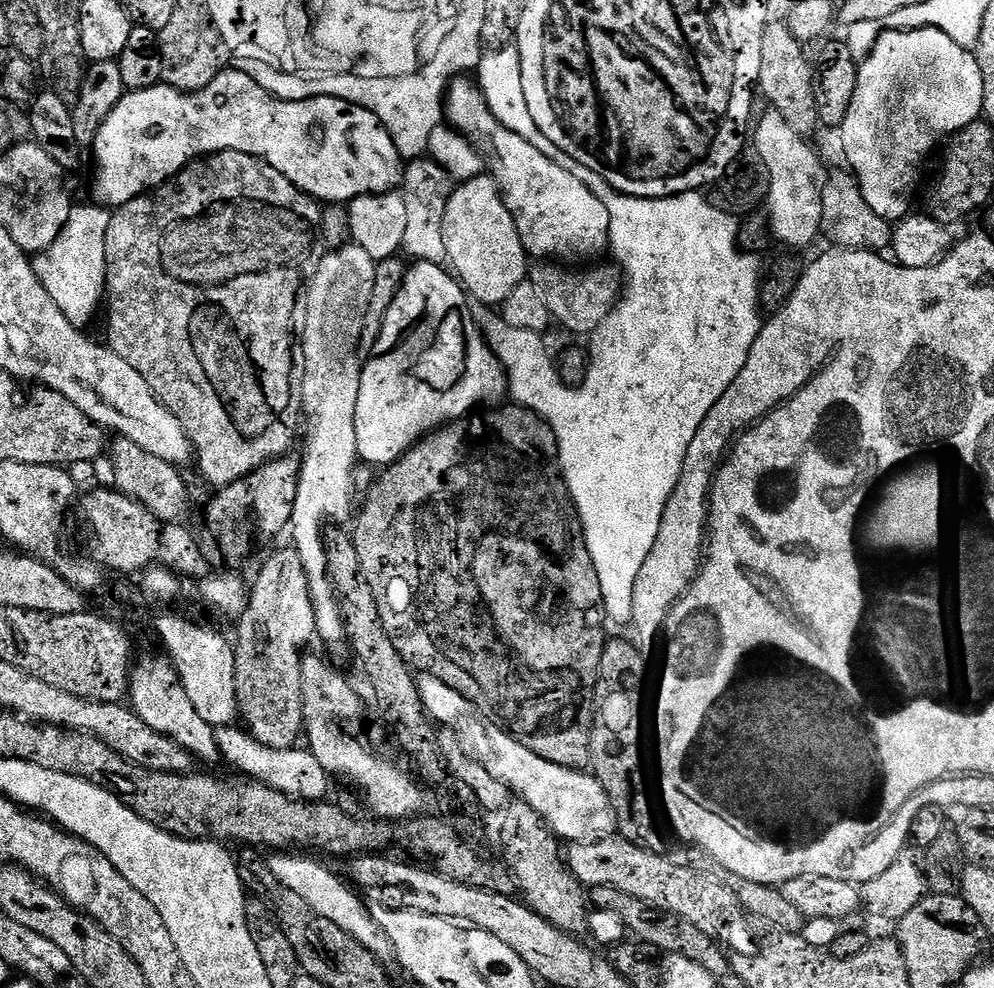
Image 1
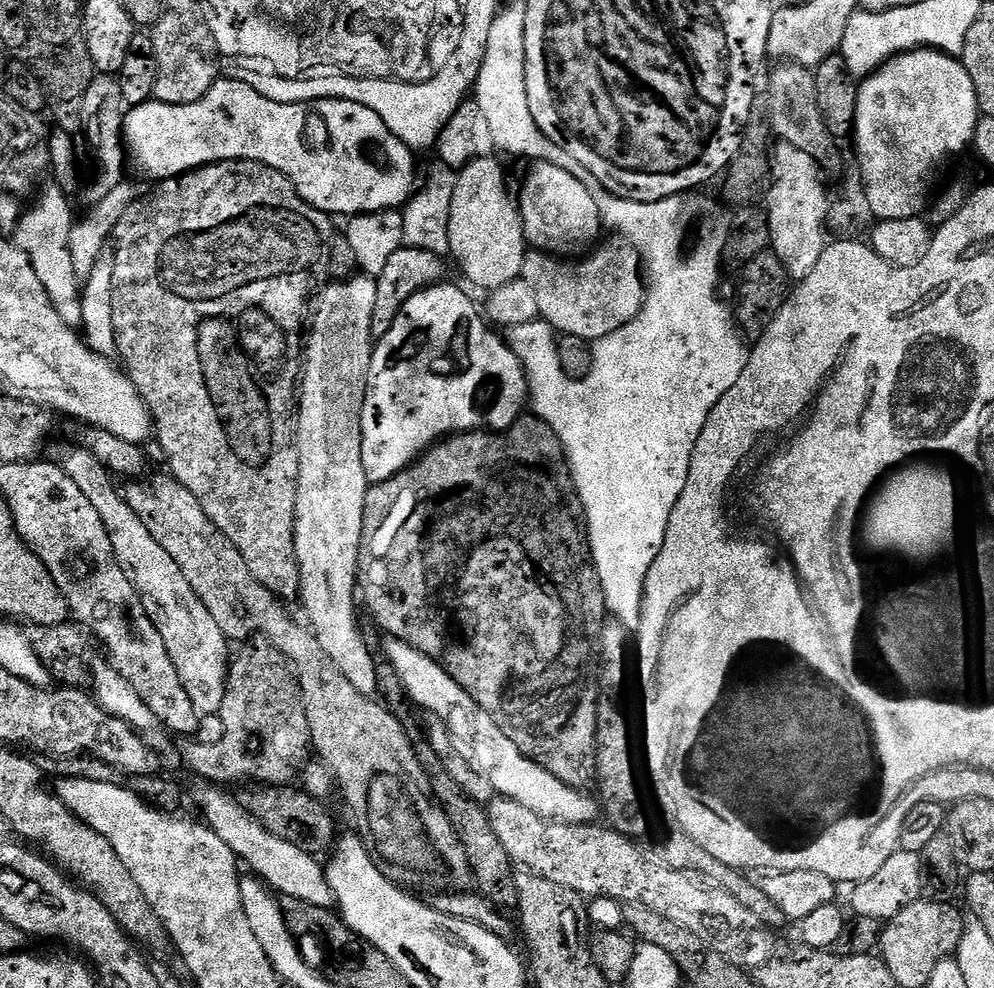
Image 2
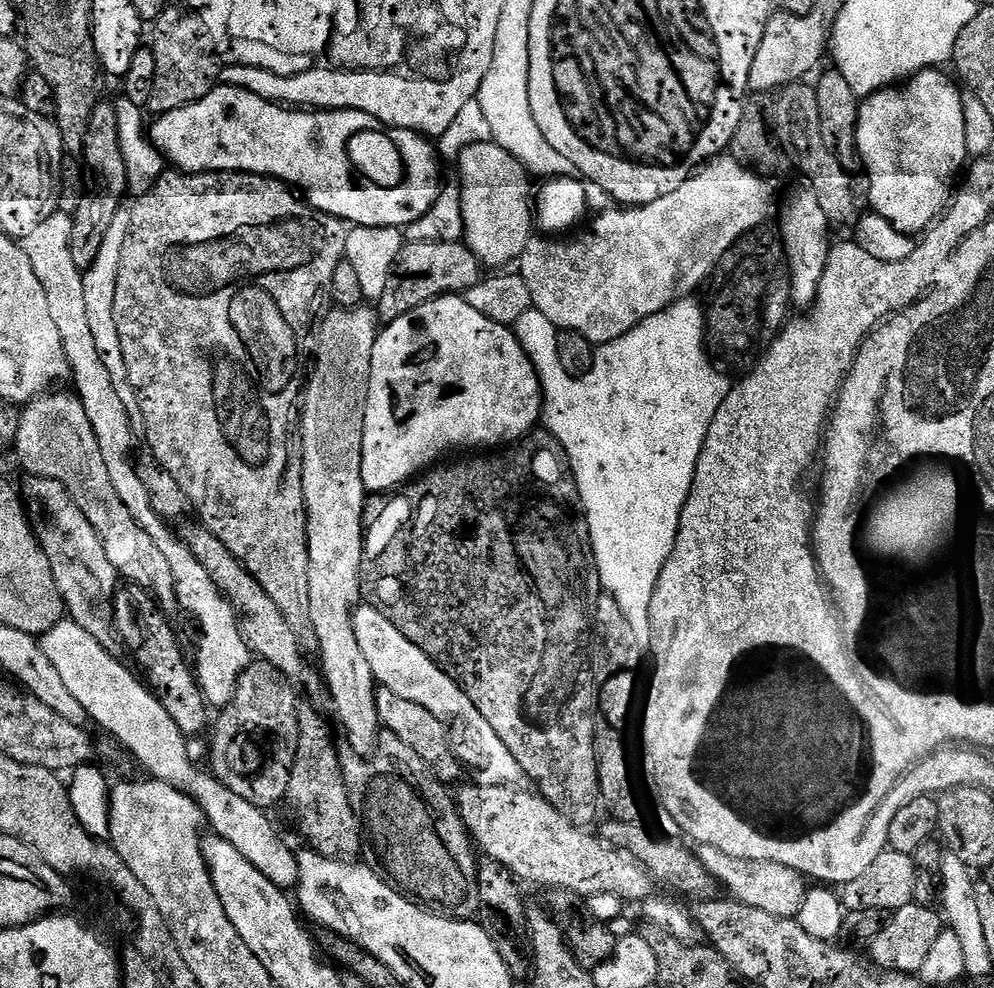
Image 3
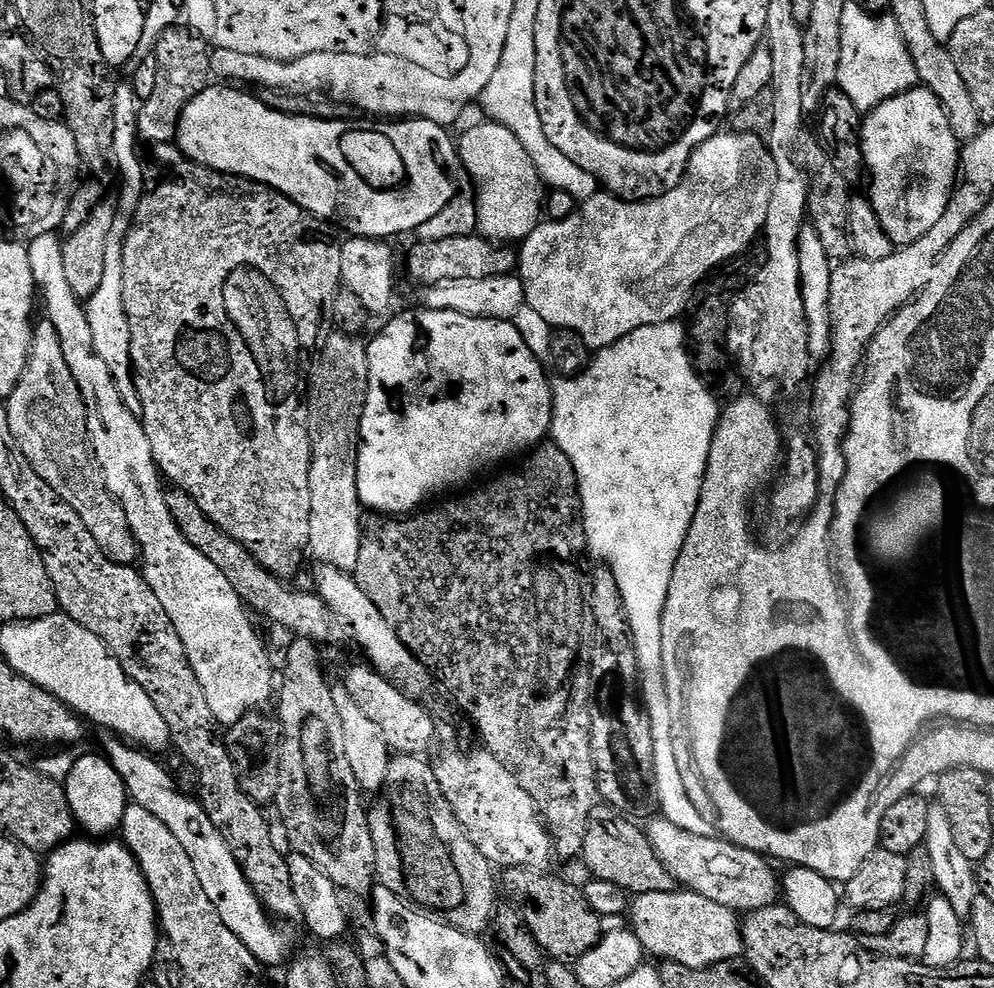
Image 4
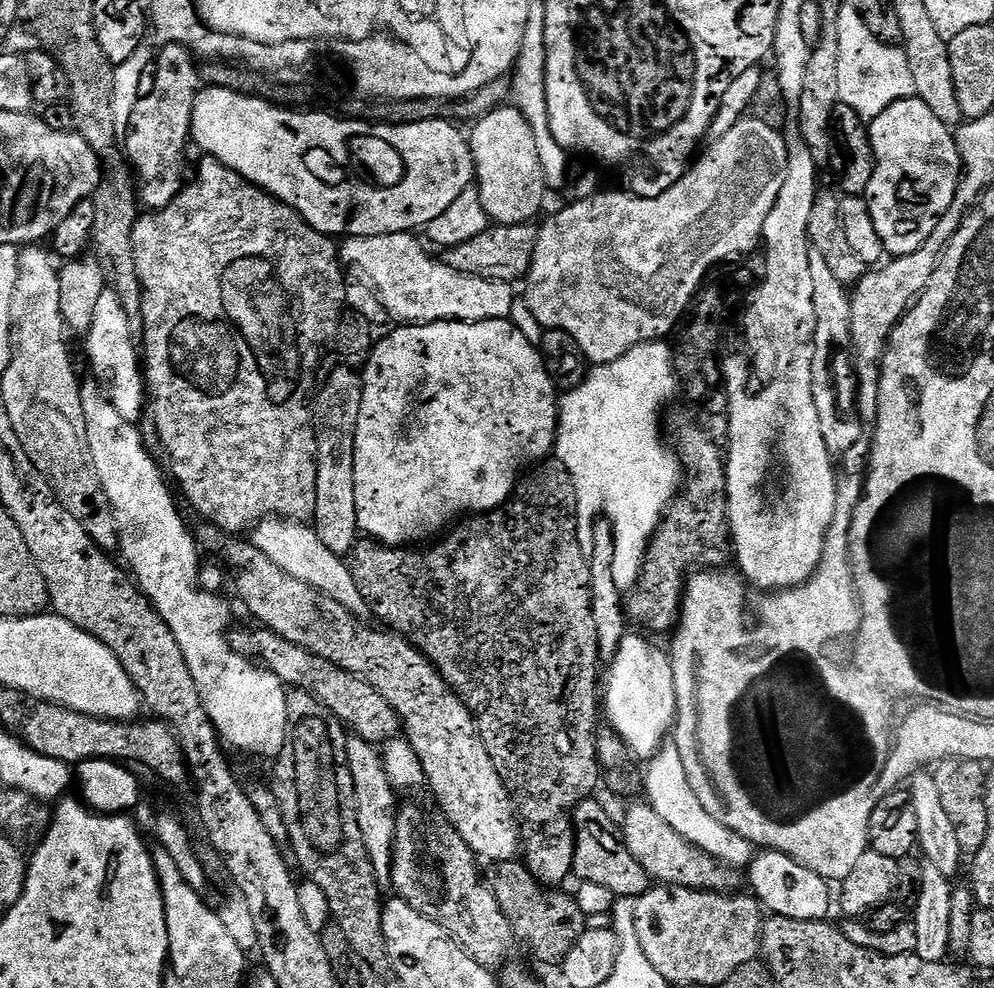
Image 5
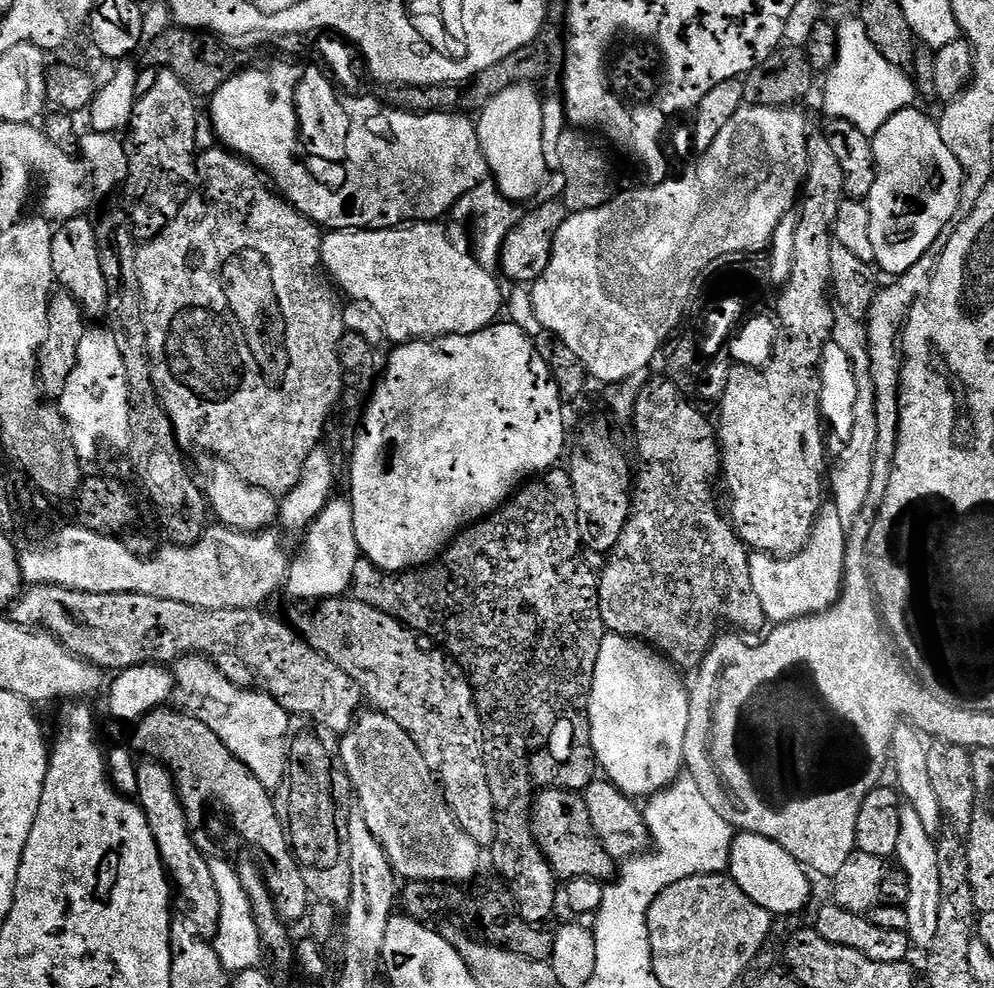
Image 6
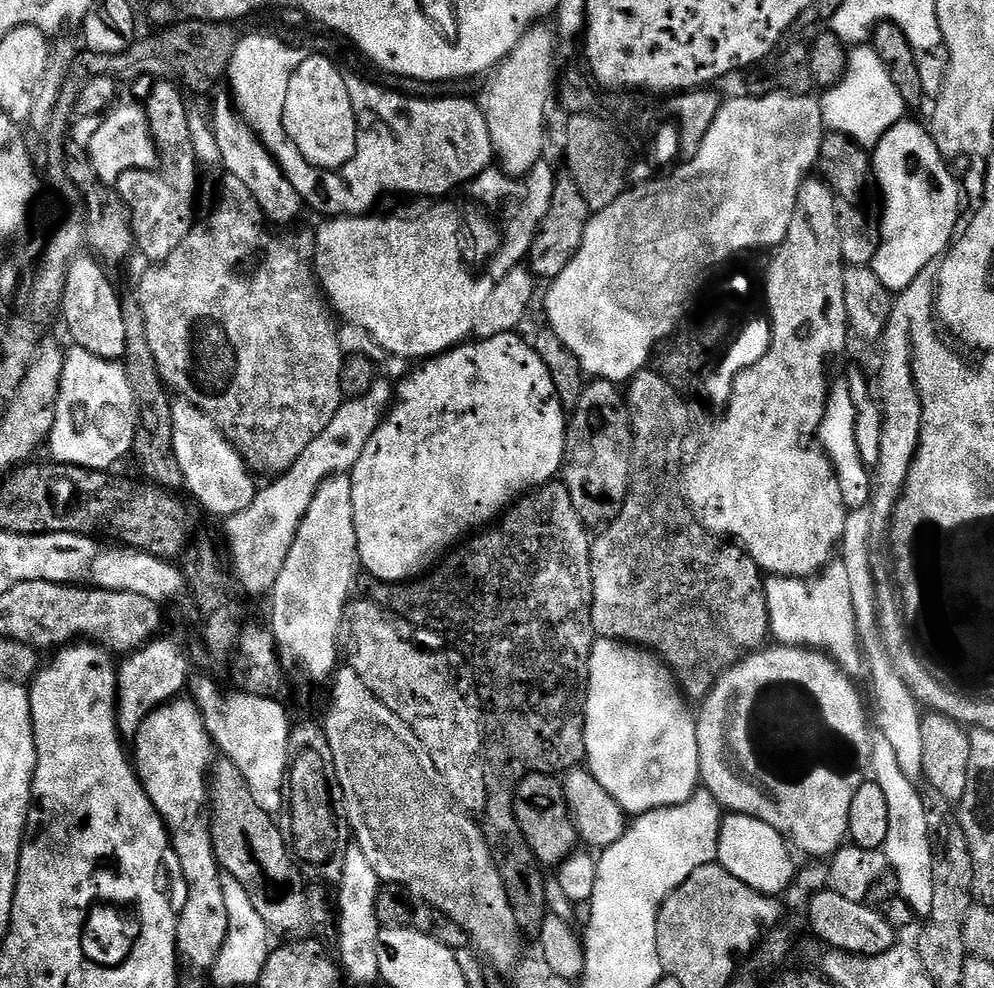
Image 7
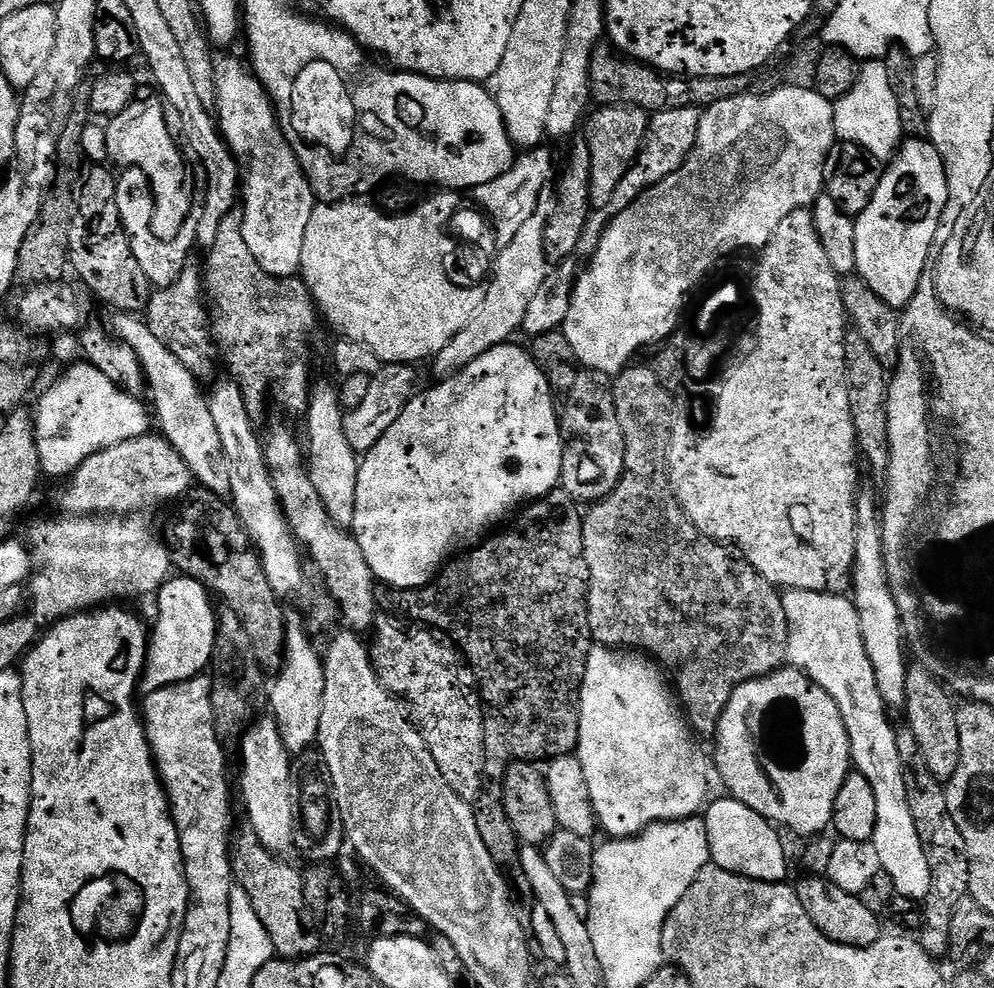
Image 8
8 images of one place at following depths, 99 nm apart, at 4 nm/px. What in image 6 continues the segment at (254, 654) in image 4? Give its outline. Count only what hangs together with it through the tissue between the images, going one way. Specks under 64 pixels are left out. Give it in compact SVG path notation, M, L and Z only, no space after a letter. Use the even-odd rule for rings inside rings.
M207 656L179 657L174 664L174 675L179 695L188 699L187 711L206 722L206 726L222 738L226 750L241 760L252 771L254 778L262 782L262 786L269 790L281 787L284 773L288 770L290 714L287 710L267 692L239 688Z

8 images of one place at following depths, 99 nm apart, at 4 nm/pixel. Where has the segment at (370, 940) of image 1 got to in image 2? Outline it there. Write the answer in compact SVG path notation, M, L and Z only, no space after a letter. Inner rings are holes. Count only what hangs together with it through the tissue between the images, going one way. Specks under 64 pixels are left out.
M196 782L192 788L192 800L204 811L203 823L230 846L230 850L236 856L237 861L249 864L255 875L263 880L273 893L280 896L298 898L302 902L310 902L310 906L322 906L332 908L334 901L332 891L328 885L328 873L325 865L320 864L315 855L306 850L298 850L298 846L290 846L290 842L282 842L270 830L266 830L263 824L240 805L235 799L227 796L223 787L207 782Z

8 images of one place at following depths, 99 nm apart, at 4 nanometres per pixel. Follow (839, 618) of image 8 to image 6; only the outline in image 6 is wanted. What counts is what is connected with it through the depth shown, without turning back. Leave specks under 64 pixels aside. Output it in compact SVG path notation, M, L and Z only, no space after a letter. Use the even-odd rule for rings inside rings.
M828 502L816 515L816 525L808 536L808 545L793 556L770 556L766 552L753 551L749 555L750 578L754 582L754 590L762 602L765 621L773 625L784 624L787 620L801 620L803 616L811 616L817 612L827 611L839 599L844 585L844 554L847 546L846 525L838 518L836 505ZM904 806L900 810L900 833L898 834L898 846L895 859L899 867L904 869L910 882L910 894L907 902L902 905L906 910L908 927L906 929L908 939L917 949L926 950L934 942L934 934L938 934L938 902L942 886L938 878L938 854L936 853L937 841L933 833L922 826L918 814L914 810Z

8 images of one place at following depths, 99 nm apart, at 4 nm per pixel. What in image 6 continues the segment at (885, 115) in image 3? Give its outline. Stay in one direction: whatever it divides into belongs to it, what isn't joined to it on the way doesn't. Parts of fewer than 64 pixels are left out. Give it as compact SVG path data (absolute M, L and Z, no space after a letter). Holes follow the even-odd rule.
M916 106L903 108L872 137L872 149L876 159L876 181L874 190L870 190L866 201L870 210L870 243L874 246L875 267L881 273L889 272L892 278L899 278L910 271L926 255L930 246L934 246L934 242L941 239L940 231L944 227L947 229L957 219L960 191L964 188L966 176L966 170L958 162L952 148L946 146L946 142L942 142L939 123L918 109Z

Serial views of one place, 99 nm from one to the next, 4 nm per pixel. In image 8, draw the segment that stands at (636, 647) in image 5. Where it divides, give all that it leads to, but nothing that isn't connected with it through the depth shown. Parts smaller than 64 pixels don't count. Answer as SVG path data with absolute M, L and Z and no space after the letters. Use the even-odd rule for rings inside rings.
M593 647L588 653L584 684L580 688L578 755L586 774L588 798L596 811L596 823L609 832L609 837L638 836L651 824L690 820L705 807L709 799L710 760L704 757L699 742L674 695L669 677L655 659L632 650Z

